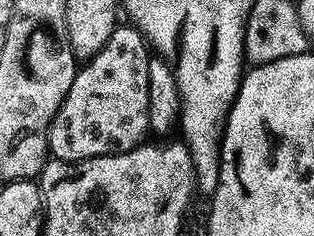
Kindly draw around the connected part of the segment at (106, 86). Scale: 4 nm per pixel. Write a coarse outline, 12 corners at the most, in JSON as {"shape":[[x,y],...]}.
{"shape":[[118,25],[49,125],[64,162],[151,130],[140,30]]}

